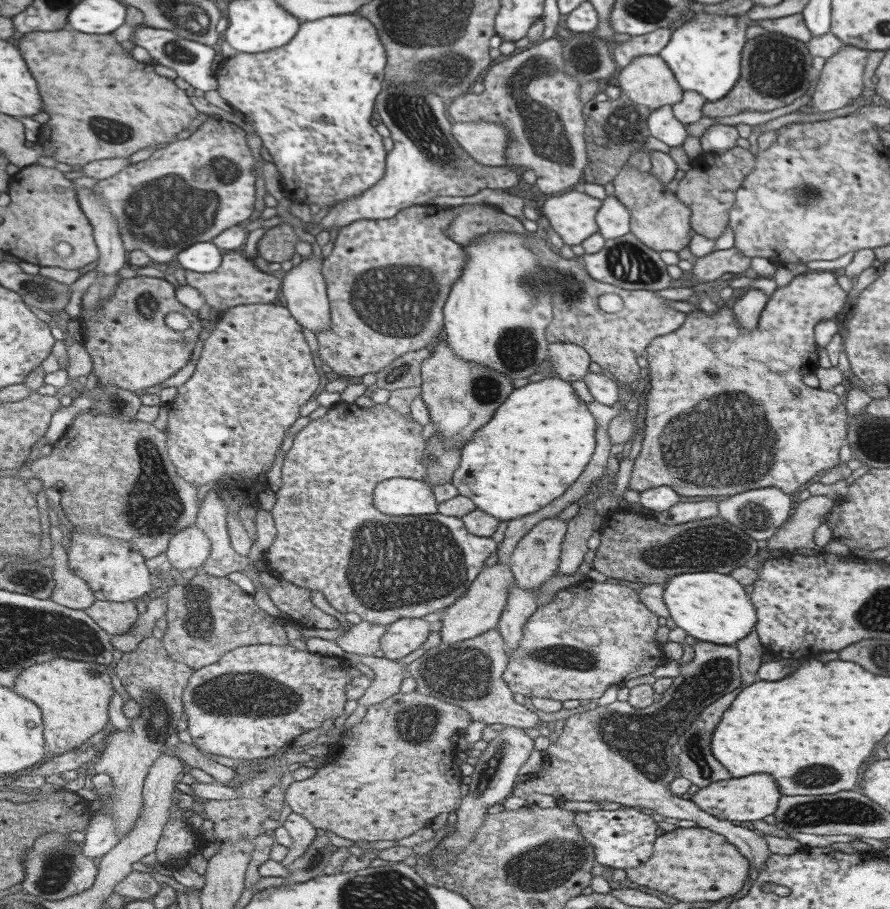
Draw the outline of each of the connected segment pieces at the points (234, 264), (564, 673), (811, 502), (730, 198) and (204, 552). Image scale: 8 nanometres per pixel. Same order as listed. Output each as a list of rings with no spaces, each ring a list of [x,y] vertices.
[[[225,251],[221,267],[213,273],[197,273],[185,269],[185,281],[188,286],[201,291],[207,305],[213,310],[226,312],[237,304],[271,304],[279,296],[279,278],[261,272],[251,258],[242,251]]]
[[[592,581],[558,590],[551,600],[525,621],[521,644],[502,672],[512,693],[559,702],[598,699],[607,686],[637,676],[637,648],[647,648],[649,658],[663,656],[661,644],[655,648],[653,640],[658,616],[647,610],[635,590]]]
[[[827,495],[810,496],[793,505],[788,519],[771,537],[761,543],[768,550],[783,550],[795,555],[822,552],[813,543],[813,530],[825,522],[826,514],[835,506]]]
[[[734,146],[723,154],[702,154],[678,180],[674,194],[690,207],[691,228],[699,236],[715,240],[728,225],[729,211],[734,205],[735,190],[755,168],[755,154],[751,150]]]
[[[191,525],[174,534],[166,553],[173,568],[179,571],[200,570],[201,564],[205,564],[211,554],[211,542],[205,530]]]

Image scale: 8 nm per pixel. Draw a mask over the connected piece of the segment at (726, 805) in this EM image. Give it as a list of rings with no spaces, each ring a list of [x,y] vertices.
[[[753,774],[751,778],[728,778],[708,784],[697,790],[690,801],[694,802],[701,811],[715,818],[724,821],[751,822],[773,814],[778,809],[780,796],[781,792],[769,774]]]

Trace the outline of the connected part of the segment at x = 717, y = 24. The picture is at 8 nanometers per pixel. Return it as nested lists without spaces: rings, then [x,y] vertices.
[[[699,11],[689,13],[677,23],[659,56],[679,82],[683,92],[701,93],[709,102],[723,98],[739,79],[740,54],[746,43],[747,15],[709,15]]]

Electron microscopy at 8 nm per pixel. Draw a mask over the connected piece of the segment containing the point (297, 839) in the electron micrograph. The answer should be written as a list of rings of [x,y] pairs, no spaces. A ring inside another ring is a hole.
[[[295,812],[287,817],[283,827],[293,838],[293,844],[288,848],[289,853],[282,861],[283,866],[289,868],[297,860],[297,857],[307,852],[307,848],[313,844],[313,840],[317,838],[317,828],[305,816]]]

